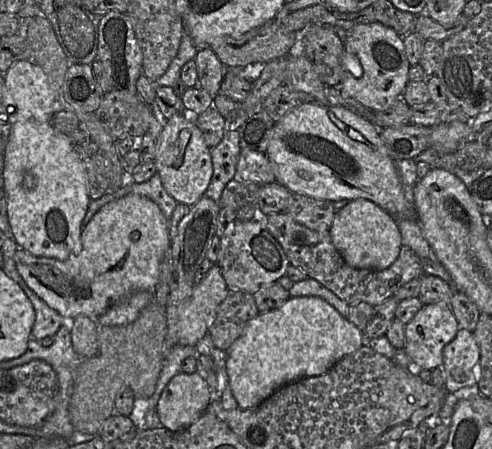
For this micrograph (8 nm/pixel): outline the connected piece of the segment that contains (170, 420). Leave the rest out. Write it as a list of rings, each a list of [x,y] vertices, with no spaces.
[[[198,372],[179,373],[170,380],[157,403],[160,423],[166,429],[180,432],[195,423],[210,402],[209,385]]]

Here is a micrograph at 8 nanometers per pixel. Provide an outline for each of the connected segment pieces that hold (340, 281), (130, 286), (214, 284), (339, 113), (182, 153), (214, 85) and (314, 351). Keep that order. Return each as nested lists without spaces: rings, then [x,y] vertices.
[[[281,212],[266,217],[269,232],[282,246],[290,265],[300,268],[307,276],[324,285],[348,305],[360,302],[376,306],[391,298],[394,292],[424,274],[417,254],[402,245],[397,259],[382,270],[361,269],[350,266],[334,246],[330,231],[316,231],[297,223],[289,214]]]
[[[129,193],[121,198],[110,201],[103,205],[91,218],[91,220],[84,226],[80,237],[77,241],[73,253],[65,260],[55,258],[35,256],[29,251],[18,248],[14,255],[17,270],[24,279],[27,286],[33,290],[44,302],[51,308],[55,309],[65,318],[75,318],[78,315],[86,315],[92,320],[98,319],[109,307],[118,302],[128,294],[137,290],[155,290],[159,280],[161,263],[169,250],[171,238],[169,235],[169,221],[165,218],[158,205],[144,196]]]
[[[214,264],[206,273],[202,281],[195,286],[192,296],[181,306],[166,306],[167,334],[173,340],[173,345],[181,344],[196,346],[207,333],[213,324],[219,305],[226,298],[228,293],[227,284],[217,264]]]
[[[304,102],[277,121],[271,131],[266,151],[275,182],[293,194],[335,202],[342,199],[368,199],[378,204],[395,218],[407,215],[404,186],[395,160],[383,143],[380,130],[369,120],[343,107],[315,102]]]
[[[179,113],[167,119],[157,139],[157,151],[153,161],[165,190],[177,201],[192,207],[205,194],[212,178],[213,164],[211,148],[205,142],[203,133],[188,113]]]
[[[211,48],[198,49],[194,58],[197,66],[198,87],[206,90],[212,98],[221,91],[221,83],[227,67]]]
[[[316,296],[290,297],[277,309],[261,312],[249,321],[239,338],[226,351],[229,385],[238,408],[256,408],[287,384],[326,374],[337,362],[366,342],[363,332],[324,299]]]

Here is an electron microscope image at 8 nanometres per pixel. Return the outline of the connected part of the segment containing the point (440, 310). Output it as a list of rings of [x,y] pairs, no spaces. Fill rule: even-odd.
[[[430,303],[416,313],[411,321],[405,325],[404,353],[416,370],[432,371],[441,368],[443,364],[443,349],[451,342],[459,330],[458,322],[453,311],[444,303]]]

